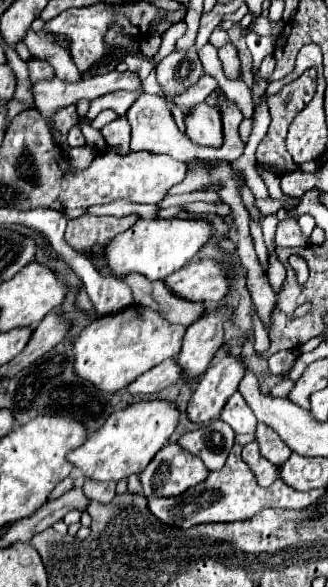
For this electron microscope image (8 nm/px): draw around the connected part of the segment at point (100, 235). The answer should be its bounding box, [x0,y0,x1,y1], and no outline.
[64,213,138,279]

